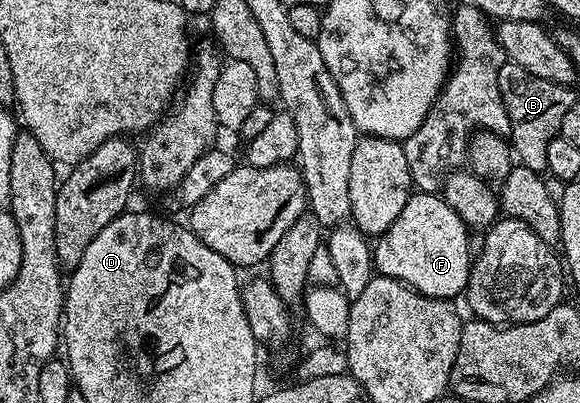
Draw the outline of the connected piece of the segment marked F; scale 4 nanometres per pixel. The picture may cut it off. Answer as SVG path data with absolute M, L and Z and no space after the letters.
M414 192L410 194L407 204L403 204L403 212L395 216L395 224L387 228L376 239L372 247L372 261L377 274L399 280L417 290L423 296L432 298L456 299L456 294L466 289L469 284L469 268L471 265L471 250L469 254L469 234L465 222L455 216L455 208L445 203L440 193L423 194Z

